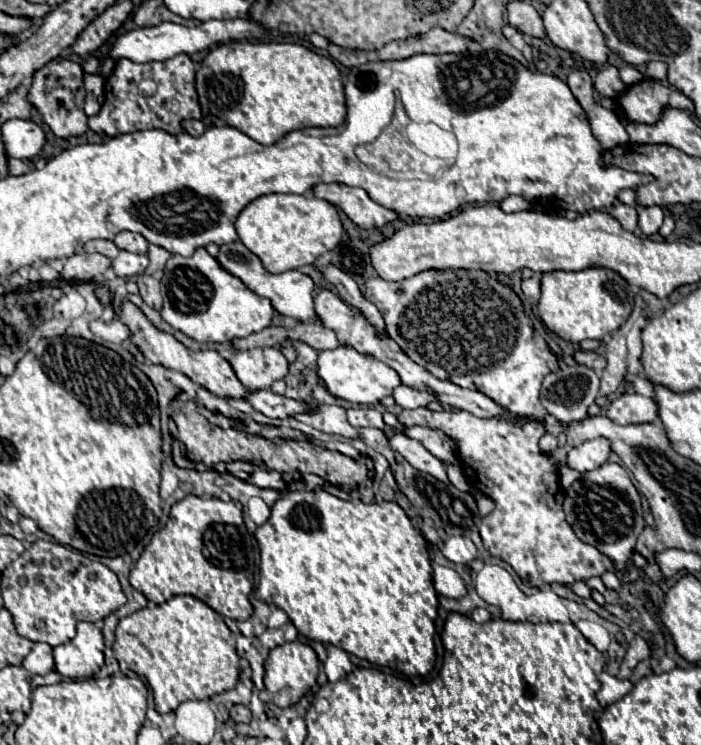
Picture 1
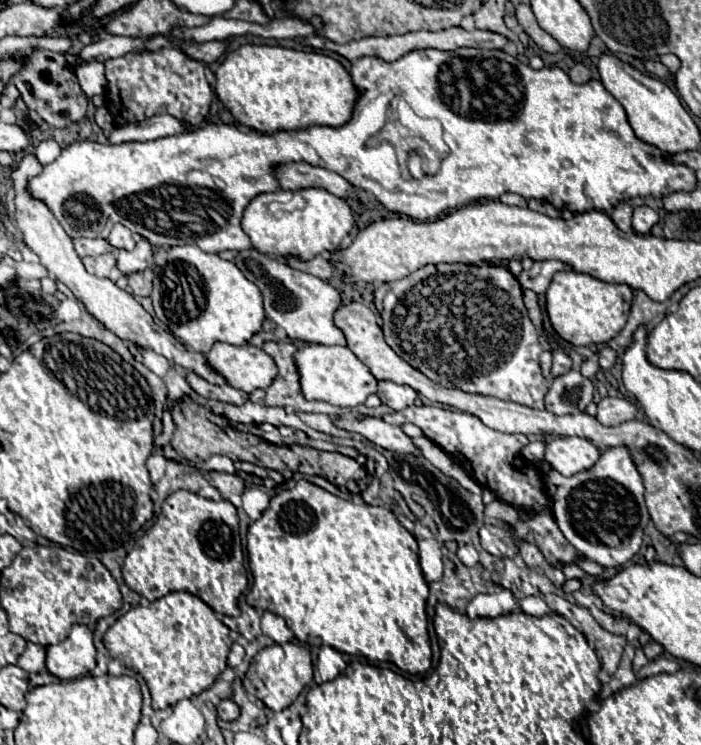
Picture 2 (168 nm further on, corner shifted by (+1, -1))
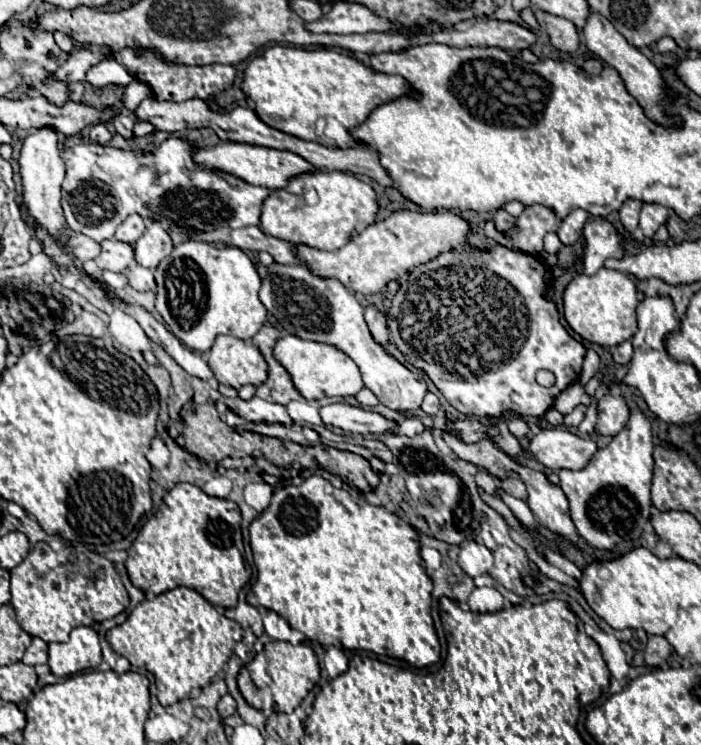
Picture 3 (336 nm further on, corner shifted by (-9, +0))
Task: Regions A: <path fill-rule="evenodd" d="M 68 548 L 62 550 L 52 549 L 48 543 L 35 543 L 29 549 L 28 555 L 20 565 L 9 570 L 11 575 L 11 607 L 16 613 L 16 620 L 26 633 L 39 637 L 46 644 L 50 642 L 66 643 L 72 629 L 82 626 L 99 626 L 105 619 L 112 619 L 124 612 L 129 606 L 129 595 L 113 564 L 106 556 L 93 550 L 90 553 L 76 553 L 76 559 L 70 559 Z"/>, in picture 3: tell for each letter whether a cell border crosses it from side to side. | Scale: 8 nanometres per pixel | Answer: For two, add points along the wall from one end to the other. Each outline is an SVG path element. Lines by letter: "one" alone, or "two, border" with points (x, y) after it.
A: one

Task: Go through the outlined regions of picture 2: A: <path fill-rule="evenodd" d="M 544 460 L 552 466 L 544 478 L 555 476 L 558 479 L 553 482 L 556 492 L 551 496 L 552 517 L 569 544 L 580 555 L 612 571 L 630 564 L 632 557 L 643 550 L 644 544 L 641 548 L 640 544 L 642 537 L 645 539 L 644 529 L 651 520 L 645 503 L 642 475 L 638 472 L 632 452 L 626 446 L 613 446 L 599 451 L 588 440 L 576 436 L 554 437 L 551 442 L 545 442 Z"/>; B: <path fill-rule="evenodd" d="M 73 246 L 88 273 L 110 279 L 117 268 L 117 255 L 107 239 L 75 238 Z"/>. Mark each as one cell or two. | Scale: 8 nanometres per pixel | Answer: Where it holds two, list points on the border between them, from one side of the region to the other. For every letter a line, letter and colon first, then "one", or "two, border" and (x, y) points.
A: two, border (601, 451), (596, 461), (590, 467), (572, 475), (566, 476), (552, 469)
B: two, border (113, 250), (97, 255), (81, 258)

